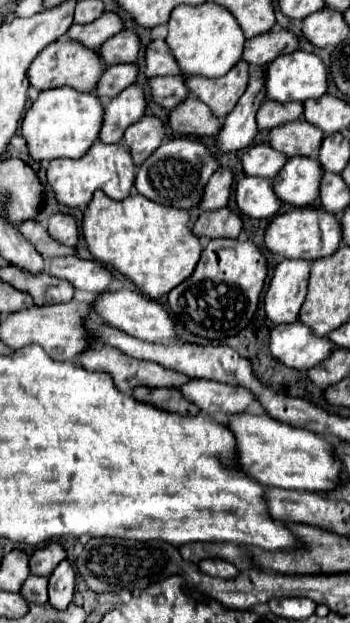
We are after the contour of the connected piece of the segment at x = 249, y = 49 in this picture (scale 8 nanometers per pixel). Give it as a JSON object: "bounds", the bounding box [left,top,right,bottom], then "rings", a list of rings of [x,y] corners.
{"bounds":[242,31,298,67],"rings":[[[268,31],[256,35],[254,39],[246,39],[242,59],[250,63],[250,67],[264,67],[274,57],[284,53],[292,53],[298,49],[298,39],[290,31]]]}

